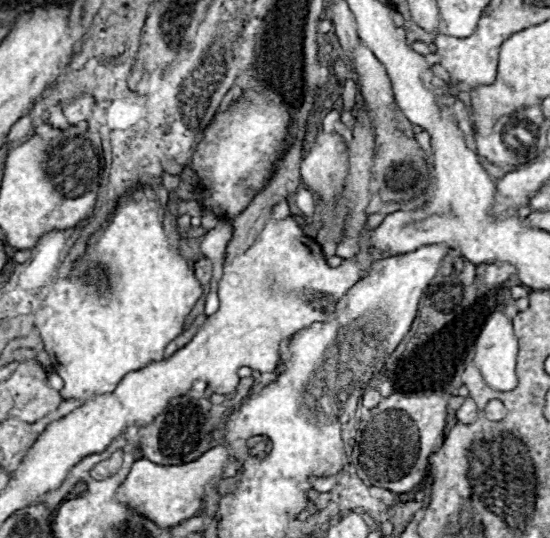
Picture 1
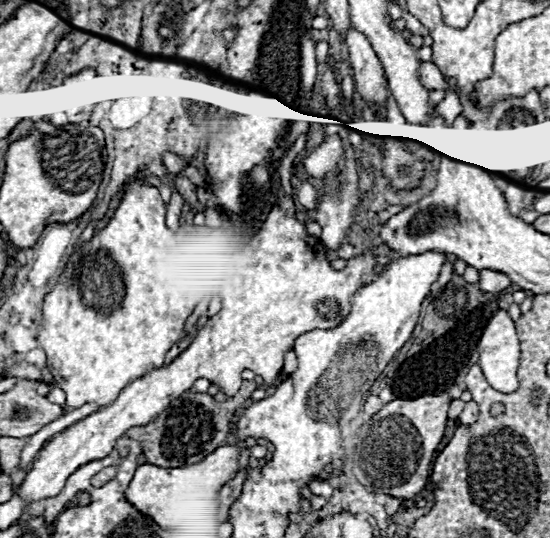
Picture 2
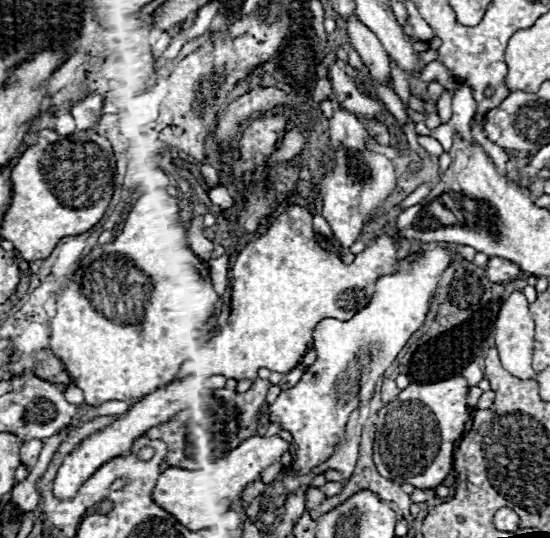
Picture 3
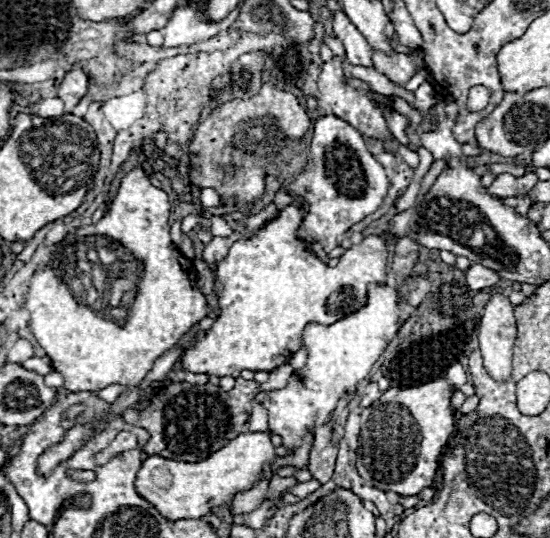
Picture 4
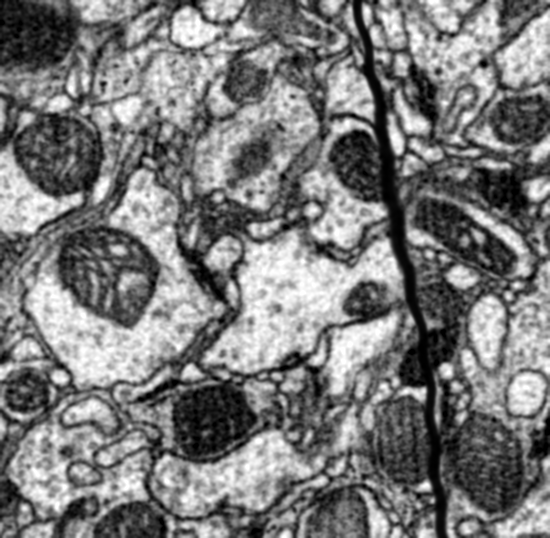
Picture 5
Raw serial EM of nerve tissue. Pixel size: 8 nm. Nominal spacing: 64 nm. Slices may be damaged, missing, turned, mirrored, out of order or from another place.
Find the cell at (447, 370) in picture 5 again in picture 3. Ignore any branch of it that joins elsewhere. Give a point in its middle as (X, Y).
(474, 373)

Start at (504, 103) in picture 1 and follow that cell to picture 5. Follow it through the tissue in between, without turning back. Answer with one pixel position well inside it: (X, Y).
(536, 55)

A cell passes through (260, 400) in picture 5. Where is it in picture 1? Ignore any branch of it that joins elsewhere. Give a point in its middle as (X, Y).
(190, 426)

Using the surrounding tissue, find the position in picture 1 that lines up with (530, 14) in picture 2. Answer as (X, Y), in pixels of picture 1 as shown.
(533, 23)

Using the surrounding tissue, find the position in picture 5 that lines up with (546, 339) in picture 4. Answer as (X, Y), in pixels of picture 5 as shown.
(540, 339)

